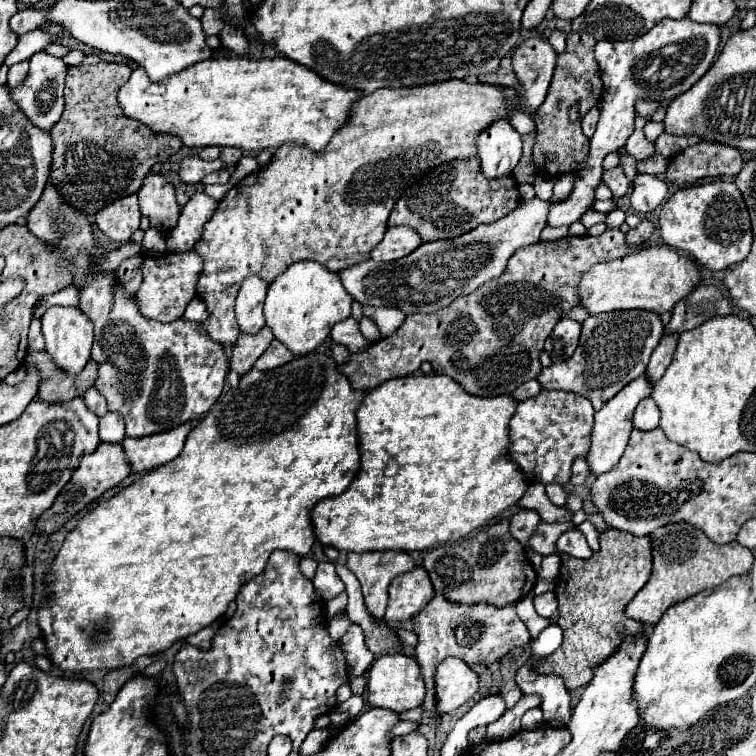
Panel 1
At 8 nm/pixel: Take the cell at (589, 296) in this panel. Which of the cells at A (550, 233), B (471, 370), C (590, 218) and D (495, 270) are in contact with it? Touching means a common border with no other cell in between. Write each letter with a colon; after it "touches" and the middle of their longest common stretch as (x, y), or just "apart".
A: apart
B: touches (602, 262)
C: apart
D: apart

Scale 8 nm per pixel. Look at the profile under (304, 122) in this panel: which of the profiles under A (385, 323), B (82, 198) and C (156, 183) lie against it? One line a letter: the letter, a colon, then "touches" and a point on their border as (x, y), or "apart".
A: apart
B: touches (137, 118)
C: apart

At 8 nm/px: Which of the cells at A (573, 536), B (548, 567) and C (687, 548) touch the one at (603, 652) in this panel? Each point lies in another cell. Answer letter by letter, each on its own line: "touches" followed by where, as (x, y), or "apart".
A: touches (576, 556)
B: touches (559, 567)
C: touches (641, 588)

